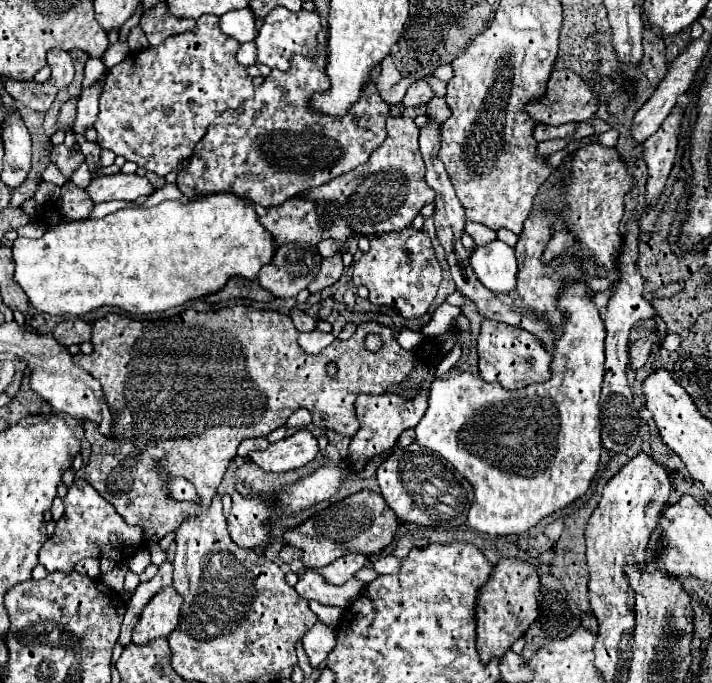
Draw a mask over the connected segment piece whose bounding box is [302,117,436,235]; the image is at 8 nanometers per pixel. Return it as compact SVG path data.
M390 117L386 125L386 141L364 165L332 179L326 185L302 193L302 197L310 197L312 201L338 201L344 219L348 219L356 235L376 235L404 229L426 203L434 201L436 195L436 191L424 179L426 167L418 149L420 129L414 125L414 119Z

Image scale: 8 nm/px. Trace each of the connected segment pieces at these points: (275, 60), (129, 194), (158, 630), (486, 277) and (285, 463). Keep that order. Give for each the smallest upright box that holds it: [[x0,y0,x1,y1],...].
[[256,7,320,71],[88,173,156,203],[132,587,182,645],[470,241,518,293],[248,429,318,473]]

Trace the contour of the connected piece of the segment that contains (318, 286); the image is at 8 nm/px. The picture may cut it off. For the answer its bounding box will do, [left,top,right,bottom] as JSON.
[308,253,344,293]

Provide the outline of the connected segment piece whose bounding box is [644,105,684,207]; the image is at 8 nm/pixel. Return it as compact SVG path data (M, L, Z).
M676 105L664 119L660 129L644 141L644 157L650 175L646 183L646 203L650 207L656 207L658 197L666 189L666 179L674 167L682 117L684 117L684 107Z

